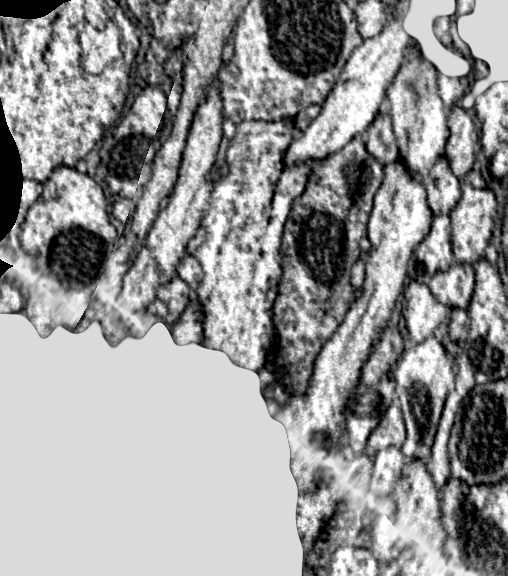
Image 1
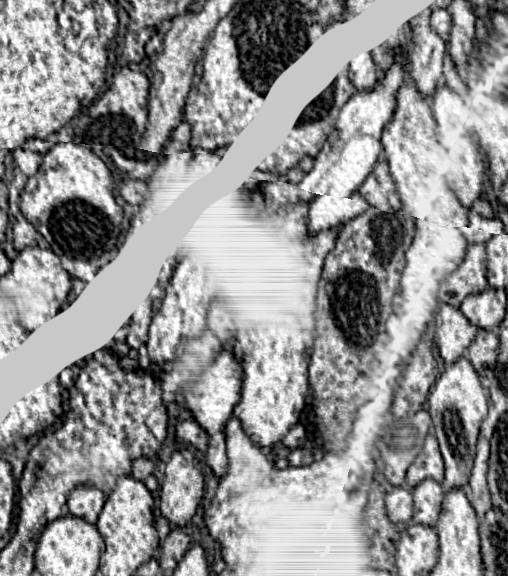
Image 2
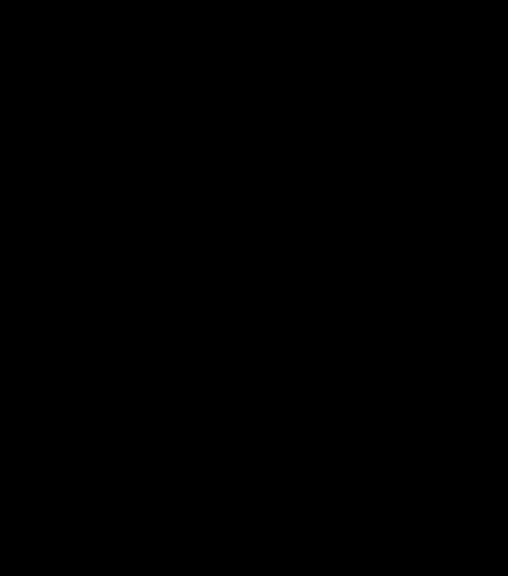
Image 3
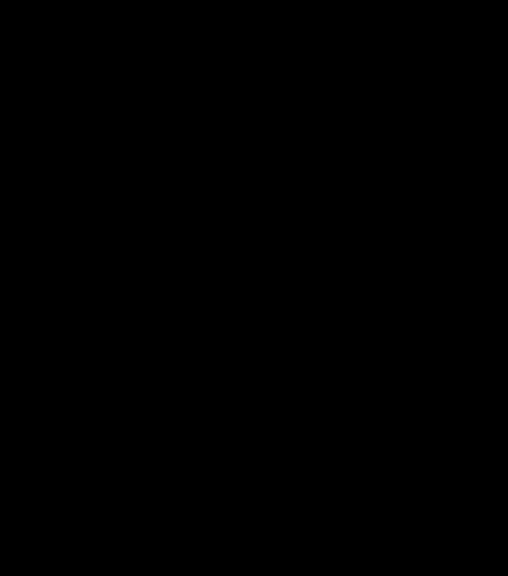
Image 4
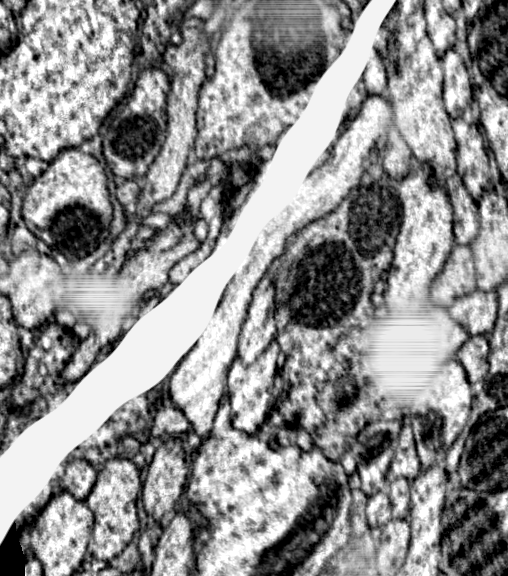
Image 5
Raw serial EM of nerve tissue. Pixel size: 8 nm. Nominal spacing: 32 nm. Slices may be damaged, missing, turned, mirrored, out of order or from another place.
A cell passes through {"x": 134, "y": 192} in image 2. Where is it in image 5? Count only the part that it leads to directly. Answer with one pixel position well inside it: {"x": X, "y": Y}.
{"x": 127, "y": 192}

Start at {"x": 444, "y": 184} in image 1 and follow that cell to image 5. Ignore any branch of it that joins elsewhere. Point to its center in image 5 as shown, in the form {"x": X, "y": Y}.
{"x": 466, "y": 227}

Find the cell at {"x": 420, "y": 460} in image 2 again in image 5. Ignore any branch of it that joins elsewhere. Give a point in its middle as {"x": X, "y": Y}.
{"x": 406, "y": 462}

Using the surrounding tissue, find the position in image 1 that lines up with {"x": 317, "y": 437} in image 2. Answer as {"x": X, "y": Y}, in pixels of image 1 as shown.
{"x": 285, "y": 381}

